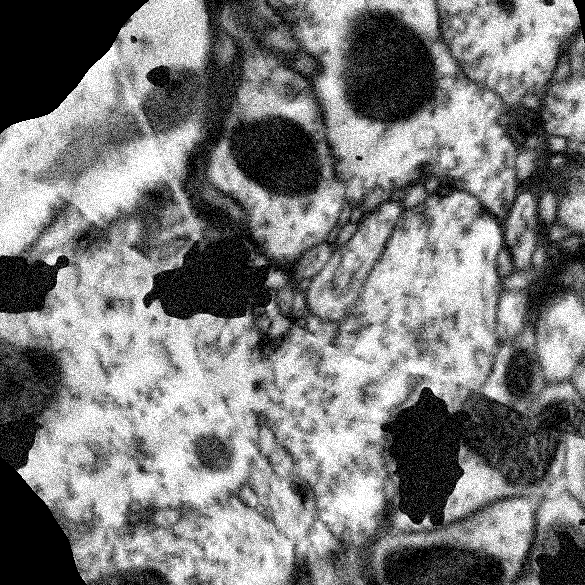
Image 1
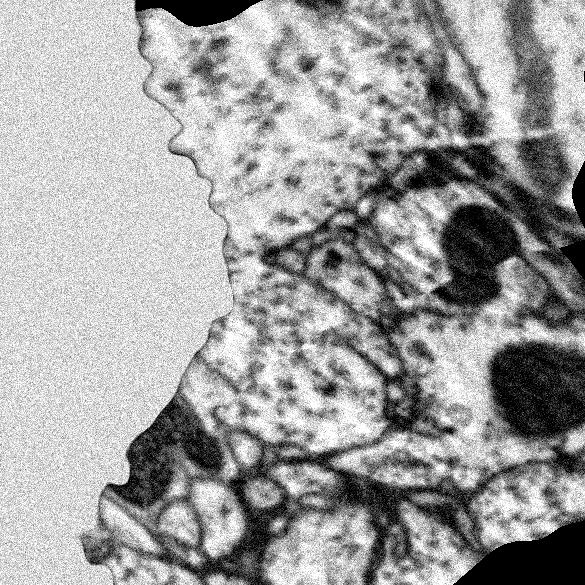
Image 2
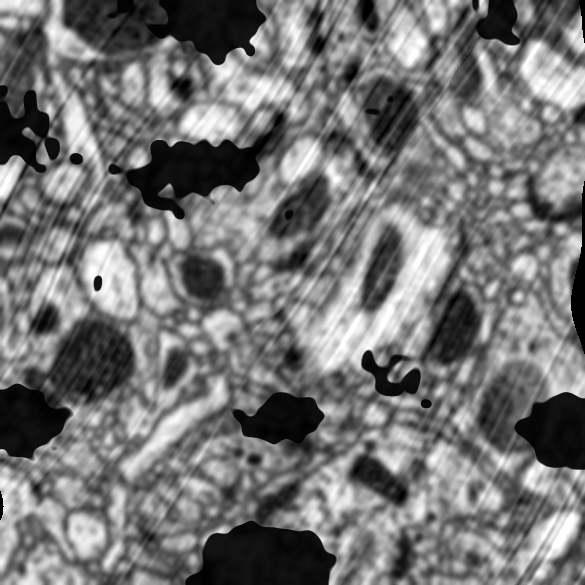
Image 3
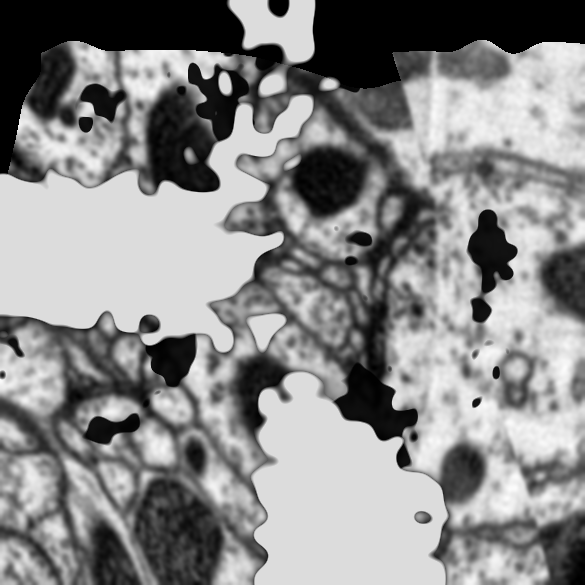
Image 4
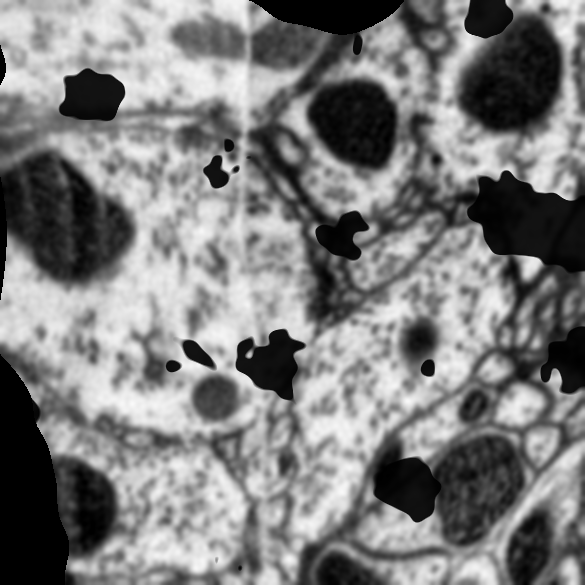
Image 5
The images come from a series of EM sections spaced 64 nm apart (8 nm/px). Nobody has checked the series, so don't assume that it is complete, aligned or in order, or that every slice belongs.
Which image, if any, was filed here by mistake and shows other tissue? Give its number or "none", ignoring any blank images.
3

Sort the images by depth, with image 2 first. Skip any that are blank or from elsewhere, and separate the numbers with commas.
2, 1, 5, 4

